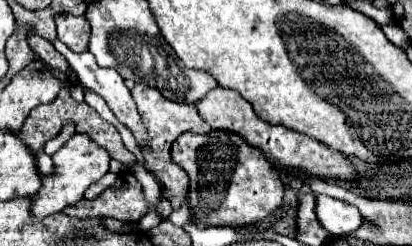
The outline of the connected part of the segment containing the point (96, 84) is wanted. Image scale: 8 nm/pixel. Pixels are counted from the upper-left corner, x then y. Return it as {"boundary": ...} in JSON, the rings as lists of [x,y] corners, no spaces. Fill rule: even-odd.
{"boundary":[[[58,39],[54,41],[54,47],[56,47],[56,51],[60,51],[60,53],[66,57],[66,61],[70,63],[70,67],[76,71],[80,83],[82,83],[84,87],[92,89],[94,93],[98,93],[98,95],[108,103],[108,107],[112,109],[112,113],[116,115],[116,119],[130,129],[130,133],[134,135],[138,147],[144,149],[142,143],[148,141],[148,131],[144,129],[144,123],[142,123],[142,119],[140,119],[140,115],[138,115],[138,111],[136,111],[136,103],[134,103],[132,97],[130,97],[130,89],[124,85],[124,79],[122,79],[114,69],[110,69],[110,67],[108,67],[108,69],[98,67],[96,59],[94,59],[88,51],[84,51],[84,53],[74,53],[74,51],[70,51],[70,49],[68,49],[62,41],[58,41]]]}

